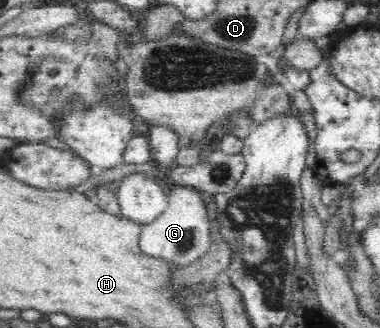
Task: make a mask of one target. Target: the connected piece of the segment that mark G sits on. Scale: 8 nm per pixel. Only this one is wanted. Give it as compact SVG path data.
M172 185L167 188L167 205L152 223L143 226L139 245L147 255L164 259L174 265L191 265L201 259L212 246L211 221L207 217L208 197L195 188Z

